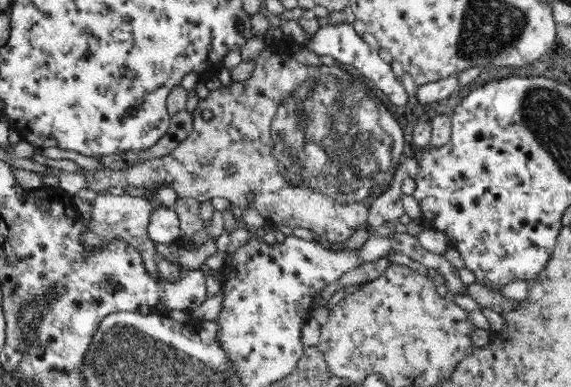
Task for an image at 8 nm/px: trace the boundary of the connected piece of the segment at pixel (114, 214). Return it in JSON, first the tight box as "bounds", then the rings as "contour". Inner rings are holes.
{"bounds":[86,186,178,283],"contour":[[[161,186],[153,190],[154,195],[150,198],[132,197],[129,194],[112,196],[104,195],[102,192],[99,193],[93,202],[93,221],[87,225],[89,231],[87,231],[86,239],[89,246],[114,240],[121,240],[131,244],[131,246],[137,248],[141,256],[143,256],[148,275],[151,275],[158,283],[161,283],[163,279],[161,279],[157,262],[155,262],[155,257],[157,257],[155,250],[156,245],[154,245],[154,242],[149,238],[148,224],[150,216],[154,211],[153,207],[157,207],[157,205],[174,207],[178,197],[171,186]]]}

